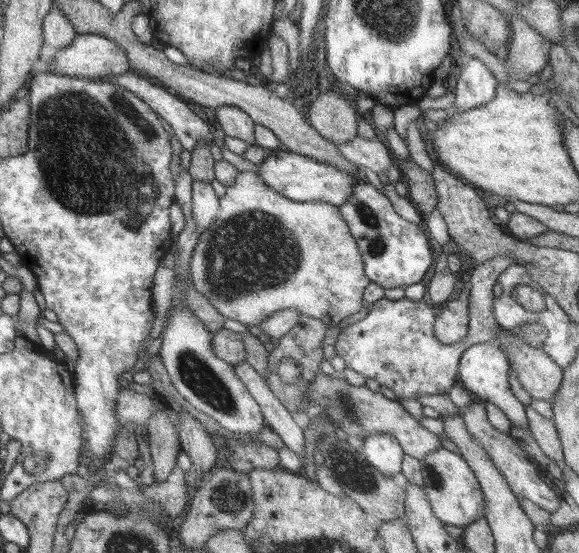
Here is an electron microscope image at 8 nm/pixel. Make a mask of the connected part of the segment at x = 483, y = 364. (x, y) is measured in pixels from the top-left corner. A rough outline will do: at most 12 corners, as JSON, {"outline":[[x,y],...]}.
{"outline":[[496,342],[469,346],[457,379],[529,430],[529,408],[511,391],[511,365]]}

